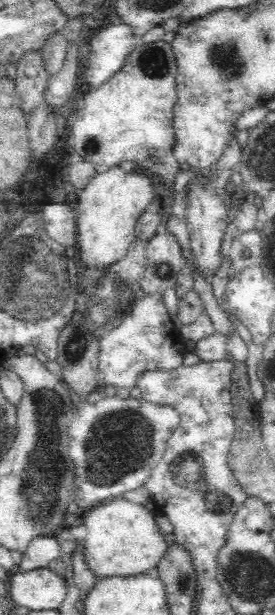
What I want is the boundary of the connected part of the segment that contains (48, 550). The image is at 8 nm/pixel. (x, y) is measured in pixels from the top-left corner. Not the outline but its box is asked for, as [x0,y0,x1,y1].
[19,535,59,571]

